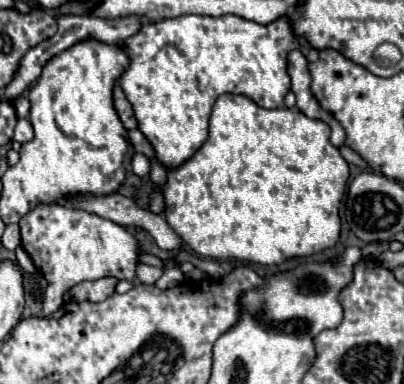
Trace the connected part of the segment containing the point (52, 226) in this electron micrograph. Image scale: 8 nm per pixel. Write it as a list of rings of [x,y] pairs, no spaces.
[[[53,202],[53,204],[37,204],[33,210],[29,210],[29,214],[25,214],[19,220],[19,228],[21,228],[21,246],[31,256],[35,268],[37,270],[41,268],[41,274],[47,280],[43,316],[53,314],[63,304],[63,294],[83,280],[97,280],[105,276],[115,276],[119,280],[129,280],[129,282],[135,280],[135,262],[137,262],[139,244],[123,226],[115,222],[97,218],[97,214],[85,214],[85,210],[75,210],[69,204]]]

